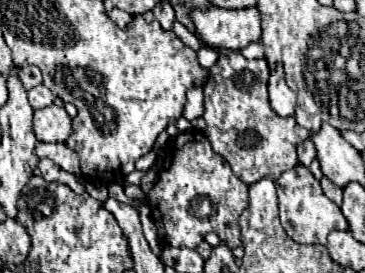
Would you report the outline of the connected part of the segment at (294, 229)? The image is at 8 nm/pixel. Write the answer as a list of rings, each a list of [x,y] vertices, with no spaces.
[[[302,164],[294,166],[292,170],[284,172],[276,182],[278,194],[278,210],[280,210],[280,224],[286,234],[298,244],[326,244],[326,236],[332,230],[348,230],[348,220],[344,218],[342,210],[324,196],[320,182],[310,174],[310,170]]]

